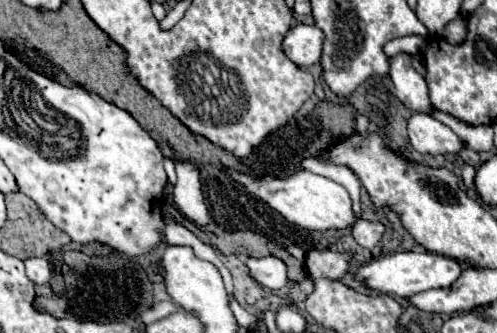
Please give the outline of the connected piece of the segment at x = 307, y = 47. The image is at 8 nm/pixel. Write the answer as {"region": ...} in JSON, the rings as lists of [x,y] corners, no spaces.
{"region":[[[298,24],[286,32],[282,40],[282,52],[296,66],[308,68],[320,60],[322,42],[324,42],[324,34],[320,32],[320,28]]]}

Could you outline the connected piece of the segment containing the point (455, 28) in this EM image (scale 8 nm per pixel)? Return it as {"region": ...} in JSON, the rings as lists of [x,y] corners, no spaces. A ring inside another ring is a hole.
{"region":[[[458,16],[456,20],[452,20],[446,30],[444,30],[444,38],[450,44],[460,44],[466,38],[466,20],[462,16]]]}

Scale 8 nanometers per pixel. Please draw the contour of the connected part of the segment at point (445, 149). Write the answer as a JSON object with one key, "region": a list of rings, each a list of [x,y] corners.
{"region":[[[412,114],[408,120],[408,138],[416,152],[422,154],[458,154],[462,140],[442,122],[428,114]]]}

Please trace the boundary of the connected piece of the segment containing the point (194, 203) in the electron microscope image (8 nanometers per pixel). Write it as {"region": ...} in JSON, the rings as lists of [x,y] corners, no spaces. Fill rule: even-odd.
{"region":[[[176,160],[178,182],[174,184],[174,204],[176,208],[194,224],[206,226],[210,224],[210,214],[204,204],[204,196],[200,190],[200,172],[192,162]]]}

